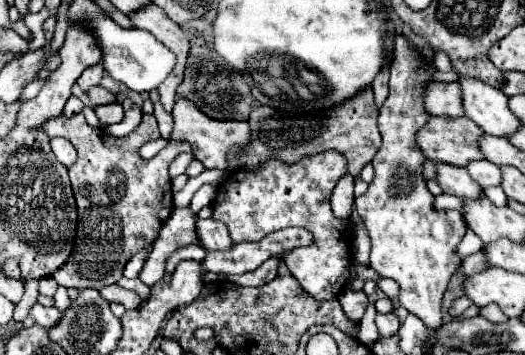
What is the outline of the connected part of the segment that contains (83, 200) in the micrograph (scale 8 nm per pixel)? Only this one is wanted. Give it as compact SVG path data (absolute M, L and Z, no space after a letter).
M83 113L73 117L55 117L43 125L49 137L65 137L77 149L77 161L69 167L69 179L73 185L77 209L79 209L79 223L77 223L77 239L75 249L69 261L53 275L53 279L63 287L75 289L101 289L105 285L113 285L123 277L123 267L129 261L129 249L143 249L147 243L153 243L159 235L161 223L169 219L173 211L173 195L171 195L171 177L169 177L169 164L179 153L191 153L189 143L169 141L167 147L152 159L145 160L139 157L139 147L147 141L159 137L159 127L155 115L143 115L141 125L131 131L127 137L115 139L107 135L103 129L93 129L85 119Z

